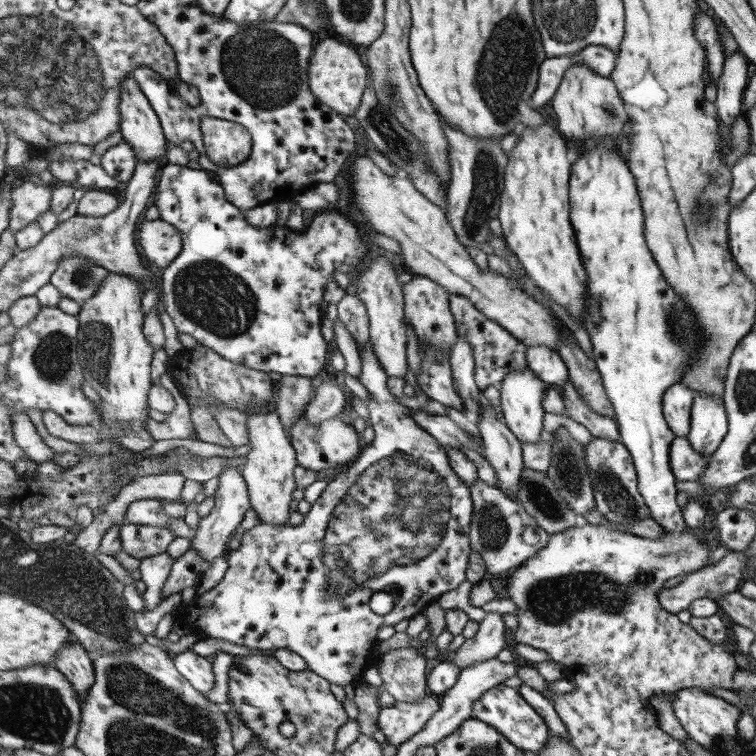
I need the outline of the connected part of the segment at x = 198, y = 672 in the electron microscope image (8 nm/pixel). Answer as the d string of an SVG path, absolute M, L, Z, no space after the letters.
M190 649L177 654L174 662L181 675L189 680L199 692L207 694L217 686L212 659L200 656Z

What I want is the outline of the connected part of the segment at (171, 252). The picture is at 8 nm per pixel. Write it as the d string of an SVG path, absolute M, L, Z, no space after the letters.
M163 220L144 221L139 244L150 262L166 269L183 250L183 239L177 227Z

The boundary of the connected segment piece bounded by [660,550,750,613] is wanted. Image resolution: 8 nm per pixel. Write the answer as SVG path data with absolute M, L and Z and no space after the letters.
M735 550L724 555L717 563L712 565L705 565L701 570L687 575L679 584L664 589L660 592L660 603L663 605L665 611L672 613L681 612L681 610L688 610L688 606L698 598L708 598L714 603L718 602L722 596L735 592L737 586L742 584L745 580L745 572L748 572L750 562L746 558L745 550Z

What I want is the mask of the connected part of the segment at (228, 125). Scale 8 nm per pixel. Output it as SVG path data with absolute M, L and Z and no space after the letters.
M204 116L202 133L207 156L217 166L241 166L252 156L254 140L244 125L219 117Z

